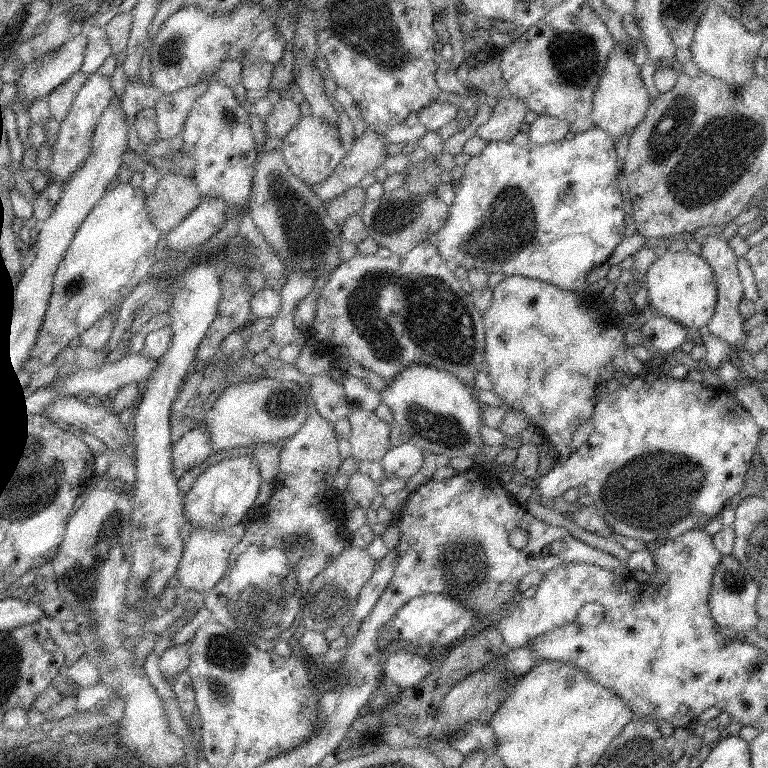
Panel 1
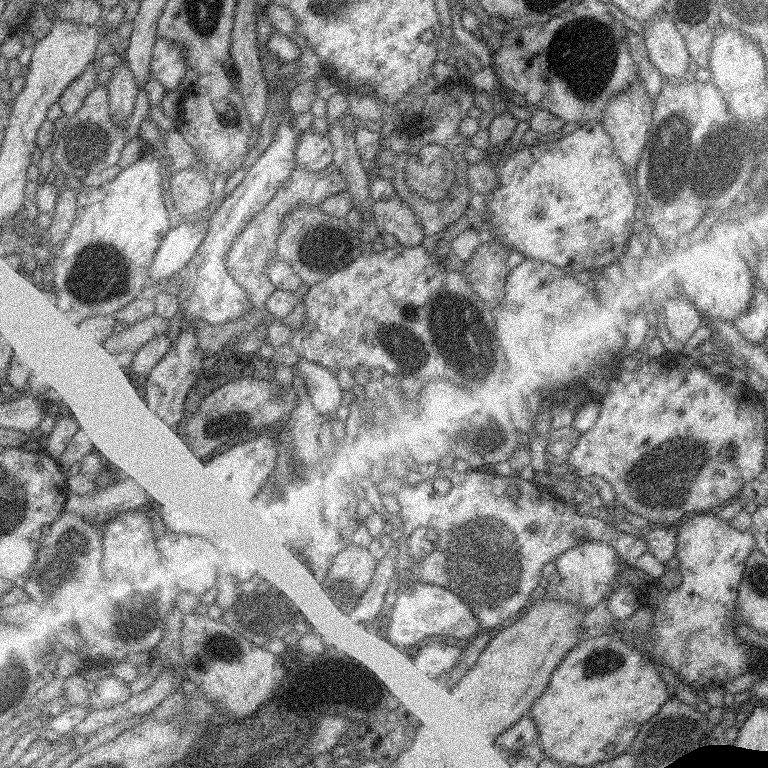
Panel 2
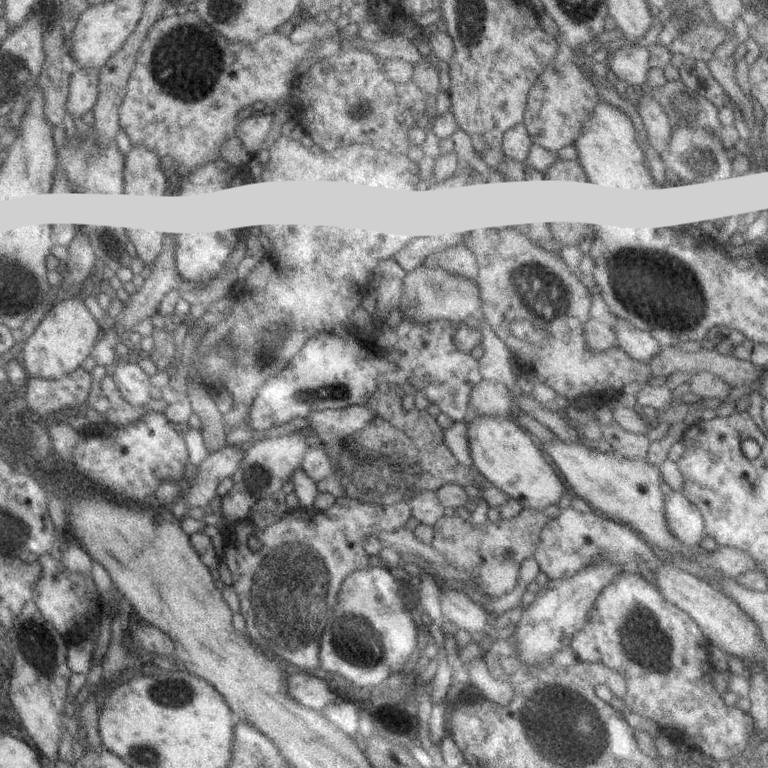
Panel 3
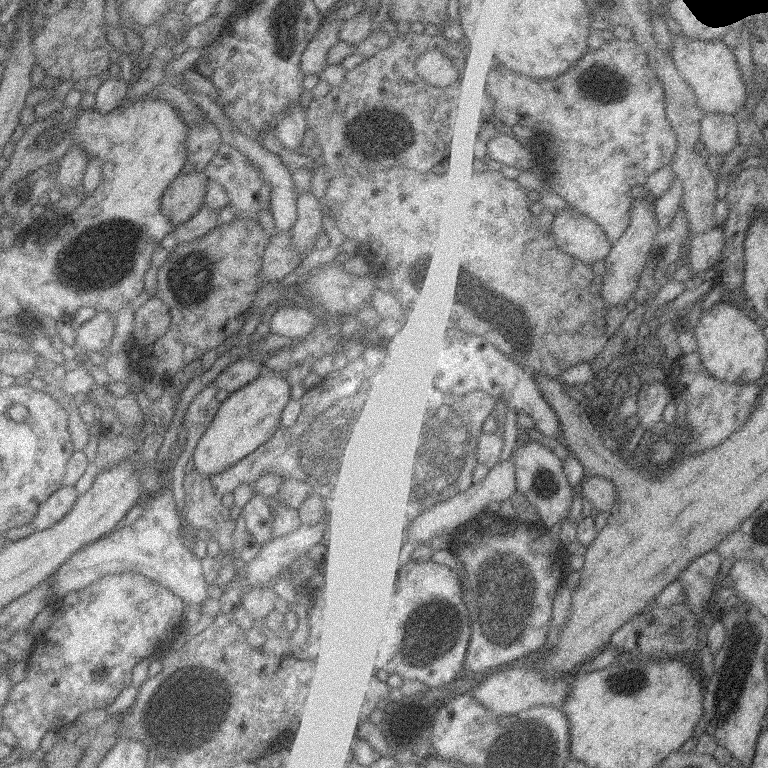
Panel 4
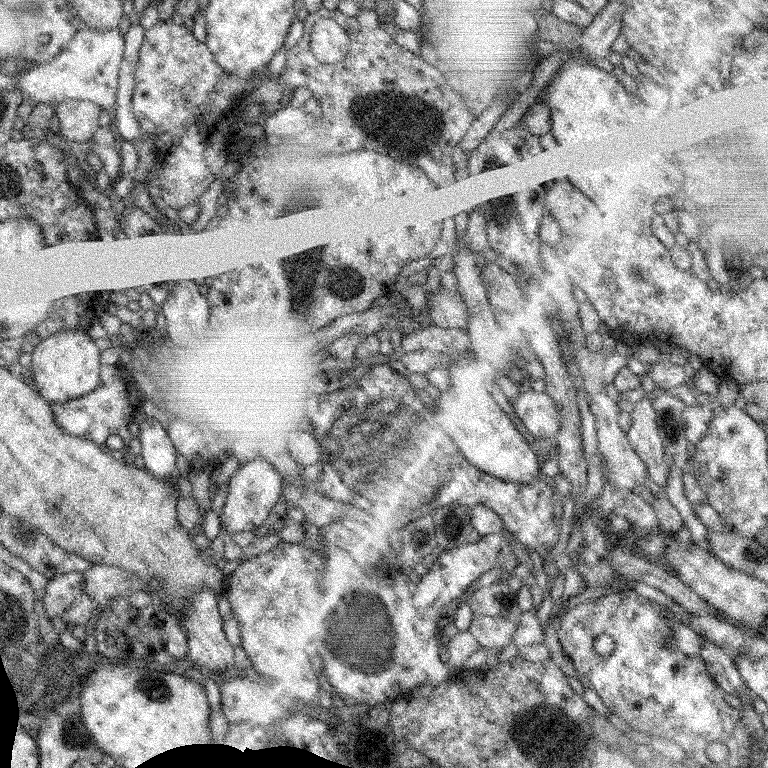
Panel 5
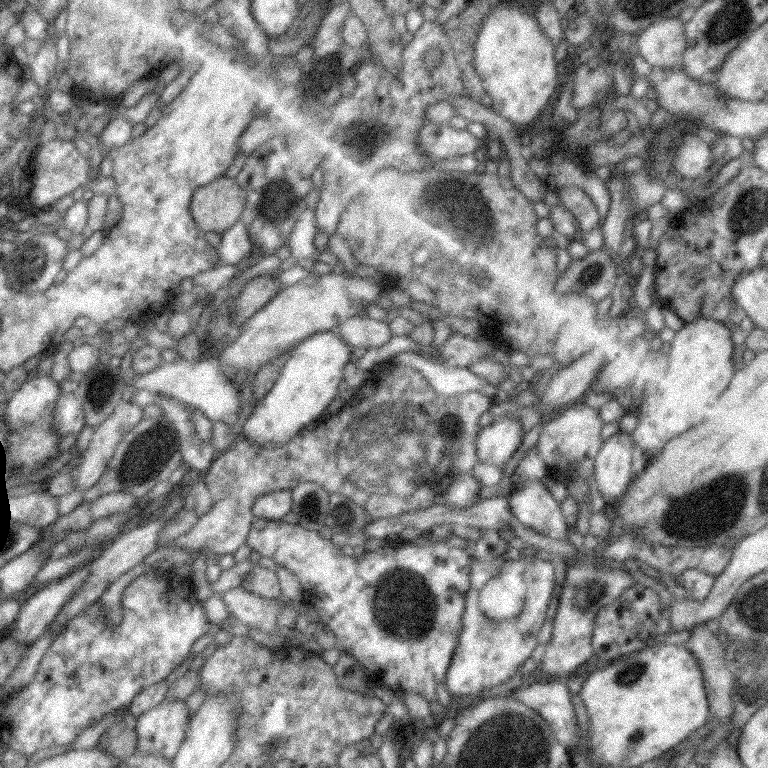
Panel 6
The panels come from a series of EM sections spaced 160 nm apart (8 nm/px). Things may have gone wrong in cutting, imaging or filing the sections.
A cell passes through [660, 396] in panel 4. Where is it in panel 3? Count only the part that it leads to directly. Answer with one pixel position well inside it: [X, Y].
[135, 385]

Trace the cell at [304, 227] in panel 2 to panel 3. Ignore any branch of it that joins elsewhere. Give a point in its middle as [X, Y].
[429, 294]

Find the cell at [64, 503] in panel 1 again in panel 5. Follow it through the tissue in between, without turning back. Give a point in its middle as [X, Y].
[732, 465]

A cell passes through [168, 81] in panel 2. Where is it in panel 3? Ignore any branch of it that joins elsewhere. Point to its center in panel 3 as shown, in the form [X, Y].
[631, 64]

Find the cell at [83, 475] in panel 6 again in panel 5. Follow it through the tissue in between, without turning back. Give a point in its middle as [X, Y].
[643, 436]

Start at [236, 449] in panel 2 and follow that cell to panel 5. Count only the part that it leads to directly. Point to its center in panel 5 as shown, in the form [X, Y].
[484, 435]

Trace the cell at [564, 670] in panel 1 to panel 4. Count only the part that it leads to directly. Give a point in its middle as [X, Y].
[624, 719]

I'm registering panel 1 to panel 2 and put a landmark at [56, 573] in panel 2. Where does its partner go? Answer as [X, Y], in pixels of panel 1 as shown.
[80, 552]

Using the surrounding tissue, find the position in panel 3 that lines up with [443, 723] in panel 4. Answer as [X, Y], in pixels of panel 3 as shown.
[344, 724]

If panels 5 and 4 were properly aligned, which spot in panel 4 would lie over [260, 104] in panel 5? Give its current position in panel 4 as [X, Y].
[520, 131]

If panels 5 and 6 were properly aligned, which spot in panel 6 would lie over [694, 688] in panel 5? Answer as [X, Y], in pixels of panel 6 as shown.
[79, 667]

